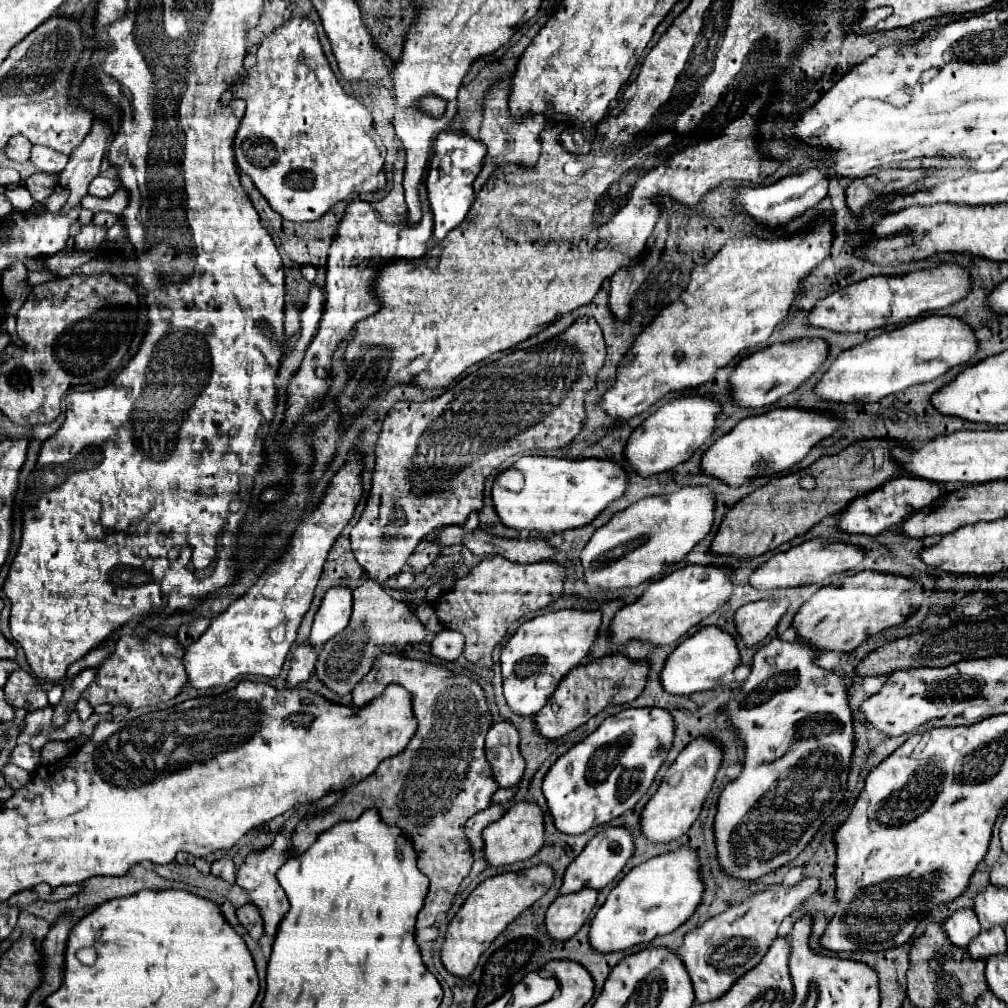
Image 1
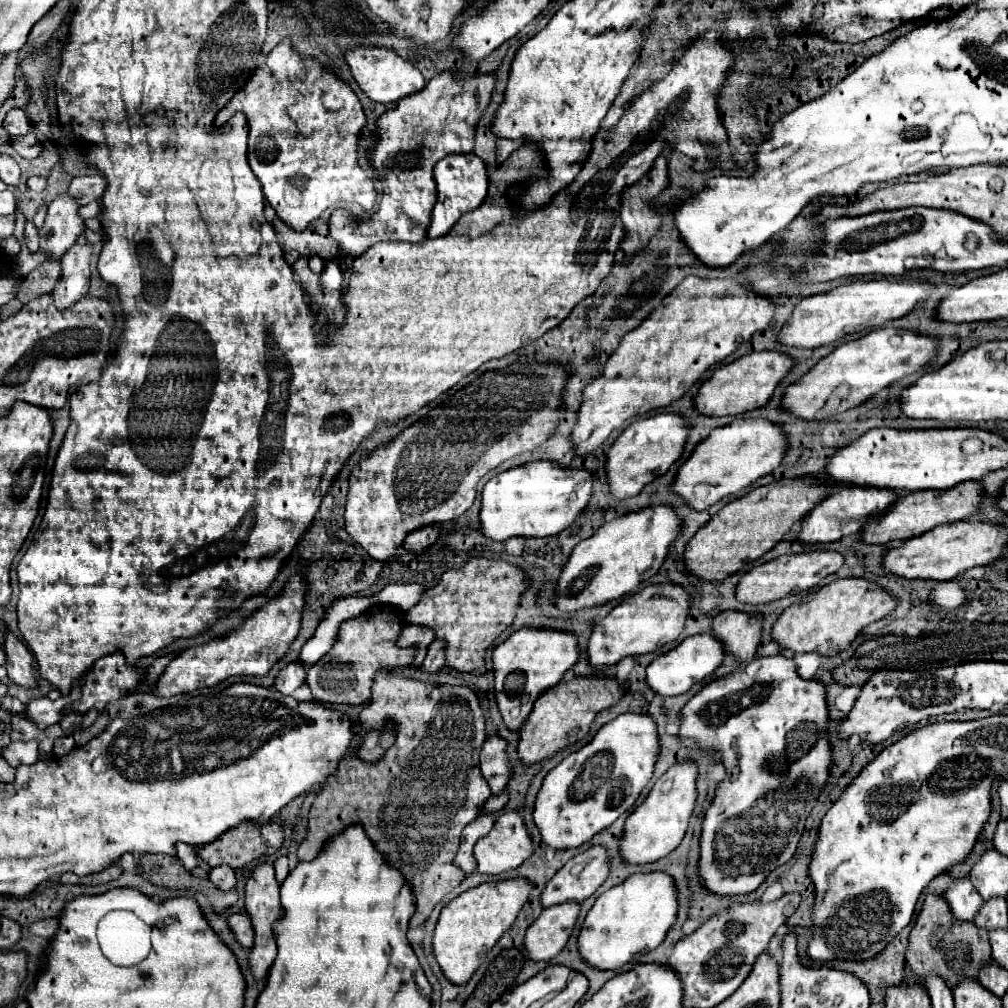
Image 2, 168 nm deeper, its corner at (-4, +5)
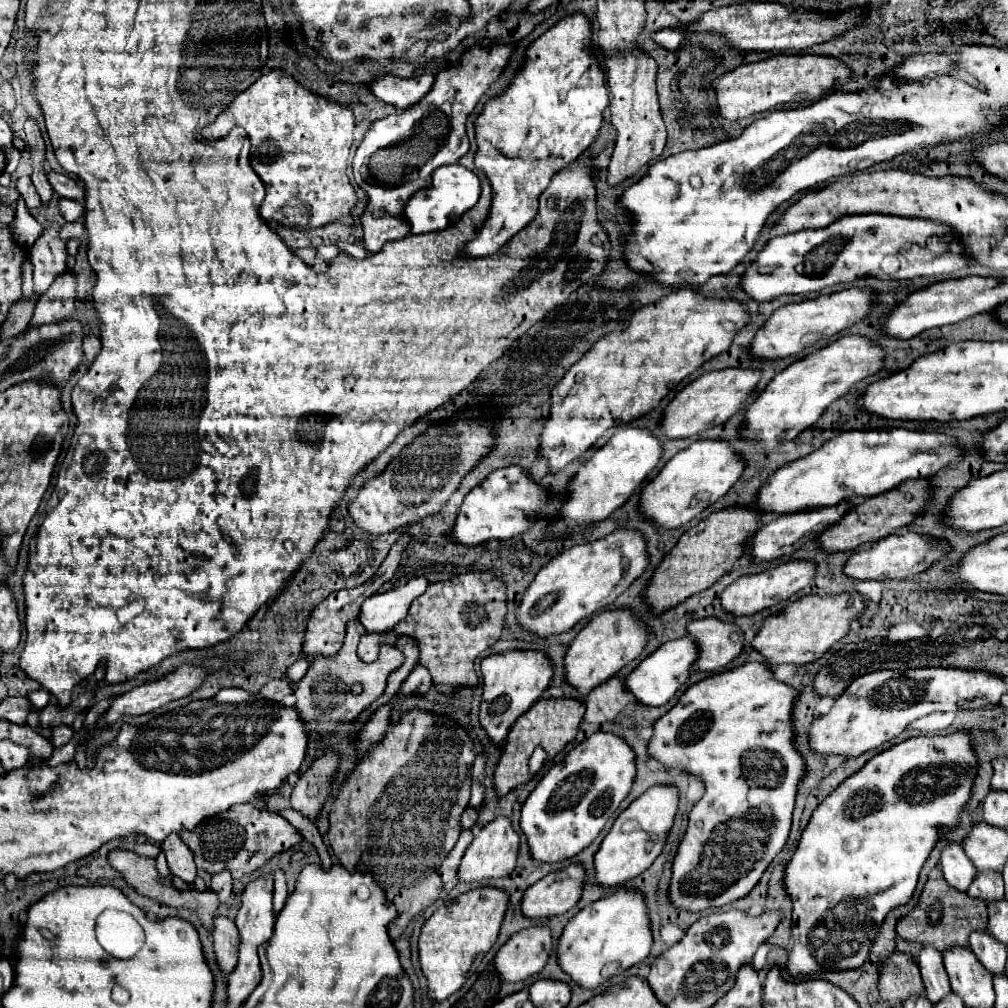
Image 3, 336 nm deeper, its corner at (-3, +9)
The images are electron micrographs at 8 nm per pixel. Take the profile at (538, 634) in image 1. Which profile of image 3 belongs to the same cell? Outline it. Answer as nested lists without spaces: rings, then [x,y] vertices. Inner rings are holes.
[[[507,650],[491,654],[481,662],[483,670],[483,706],[479,712],[481,726],[495,744],[503,744],[513,722],[527,712],[553,680],[553,664],[543,650]]]

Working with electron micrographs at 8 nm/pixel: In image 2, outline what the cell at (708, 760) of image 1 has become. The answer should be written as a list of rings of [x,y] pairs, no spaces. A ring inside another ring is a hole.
[[[672,766],[650,790],[646,800],[634,808],[624,822],[620,836],[620,856],[626,864],[648,864],[668,856],[684,838],[696,802],[694,766]]]

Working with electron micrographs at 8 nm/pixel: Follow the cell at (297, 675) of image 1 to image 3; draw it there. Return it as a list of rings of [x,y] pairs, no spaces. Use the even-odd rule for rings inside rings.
[[[289,678],[271,680],[261,688],[261,696],[275,700],[275,702],[281,702],[287,694],[293,694],[293,682],[289,682]]]

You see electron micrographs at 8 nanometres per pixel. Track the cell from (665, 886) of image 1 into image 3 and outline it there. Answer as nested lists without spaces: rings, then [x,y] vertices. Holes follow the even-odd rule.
[[[619,888],[609,896],[585,906],[565,926],[557,954],[561,968],[583,988],[595,988],[645,960],[653,946],[651,918],[645,904],[645,894],[639,888]]]

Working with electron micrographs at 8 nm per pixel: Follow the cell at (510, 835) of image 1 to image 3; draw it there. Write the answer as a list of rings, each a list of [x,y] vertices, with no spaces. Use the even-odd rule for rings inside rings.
[[[497,816],[487,826],[483,826],[483,830],[475,836],[471,846],[465,850],[465,856],[463,856],[461,866],[459,866],[461,868],[459,878],[471,882],[471,880],[507,876],[513,872],[513,868],[517,864],[517,854],[519,854],[519,836],[513,830],[511,820],[505,816]]]

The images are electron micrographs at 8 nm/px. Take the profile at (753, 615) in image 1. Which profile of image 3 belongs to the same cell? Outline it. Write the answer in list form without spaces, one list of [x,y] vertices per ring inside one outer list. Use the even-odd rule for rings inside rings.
[[[715,616],[689,622],[687,632],[697,638],[695,642],[699,644],[699,658],[695,662],[695,670],[717,672],[733,662],[743,650],[741,628]]]

